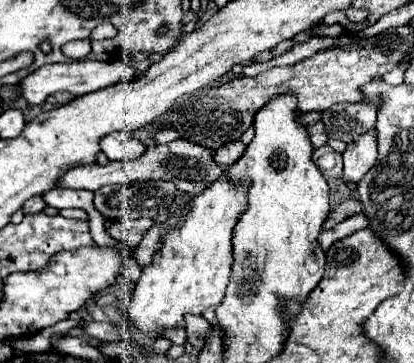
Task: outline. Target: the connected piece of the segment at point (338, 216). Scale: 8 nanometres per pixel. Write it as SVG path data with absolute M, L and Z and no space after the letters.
M349 198L349 200L341 202L341 204L339 204L331 214L329 214L329 218L325 220L323 228L325 228L325 230L329 230L329 228L333 228L335 224L343 222L345 218L349 218L349 216L353 216L353 214L361 214L361 204L359 204L359 200Z

